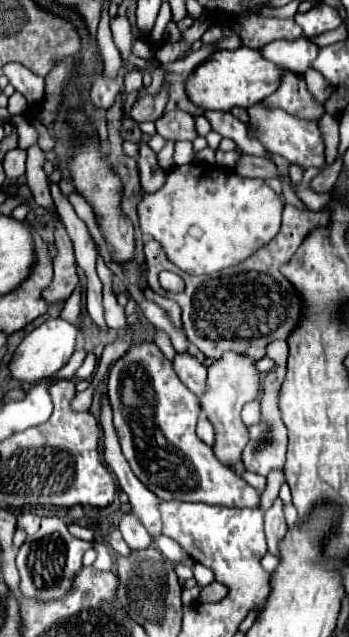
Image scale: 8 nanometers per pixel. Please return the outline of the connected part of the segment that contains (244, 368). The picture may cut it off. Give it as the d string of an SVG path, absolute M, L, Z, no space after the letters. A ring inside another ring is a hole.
M225 353L219 361L209 367L209 391L201 397L203 409L207 409L209 421L215 425L215 455L221 463L233 465L241 459L241 451L249 441L247 427L241 421L241 407L259 395L259 371L255 369L255 361L237 353Z

